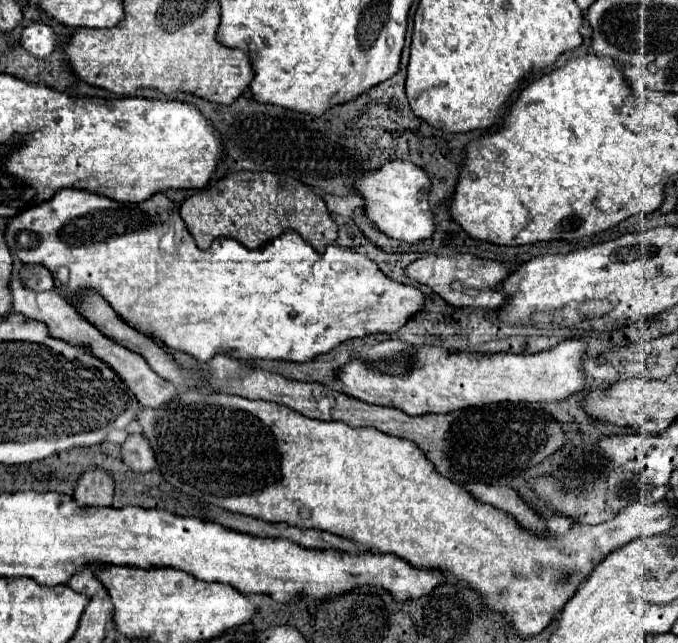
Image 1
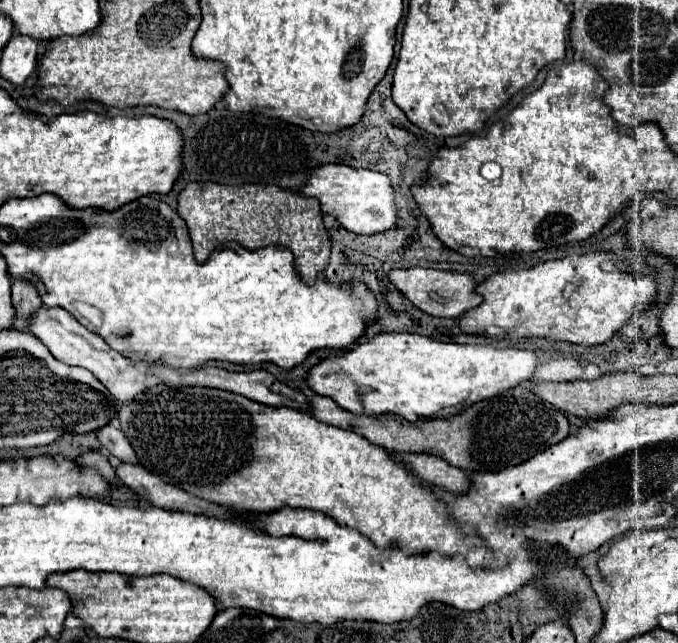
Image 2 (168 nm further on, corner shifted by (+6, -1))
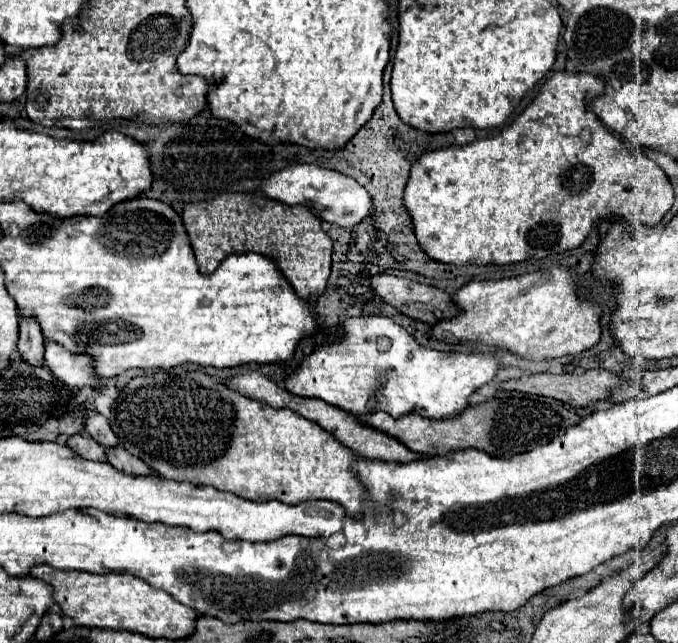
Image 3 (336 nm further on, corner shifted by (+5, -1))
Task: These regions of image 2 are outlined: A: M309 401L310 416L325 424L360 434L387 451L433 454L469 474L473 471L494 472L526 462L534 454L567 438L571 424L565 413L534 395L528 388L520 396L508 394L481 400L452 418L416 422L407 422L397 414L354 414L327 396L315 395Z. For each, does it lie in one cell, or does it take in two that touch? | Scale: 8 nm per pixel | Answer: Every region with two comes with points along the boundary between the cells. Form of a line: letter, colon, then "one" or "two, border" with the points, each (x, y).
A: one

